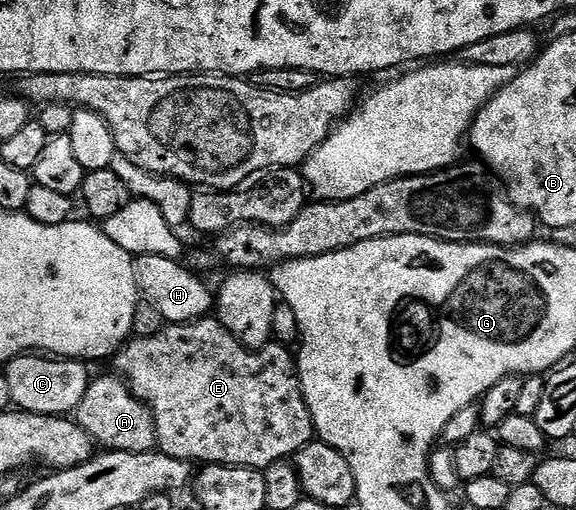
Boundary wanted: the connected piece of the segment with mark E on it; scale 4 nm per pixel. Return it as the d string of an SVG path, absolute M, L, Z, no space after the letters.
M216 317L197 319L194 323L174 323L165 326L164 330L154 336L133 338L131 342L120 348L114 356L115 374L123 379L138 398L148 404L156 426L156 445L162 455L169 455L193 465L215 465L218 467L249 467L255 471L263 471L265 467L275 463L291 460L308 443L313 442L314 428L310 409L304 400L300 372L296 370L297 356L292 355L276 341L268 343L260 350L245 350Z

